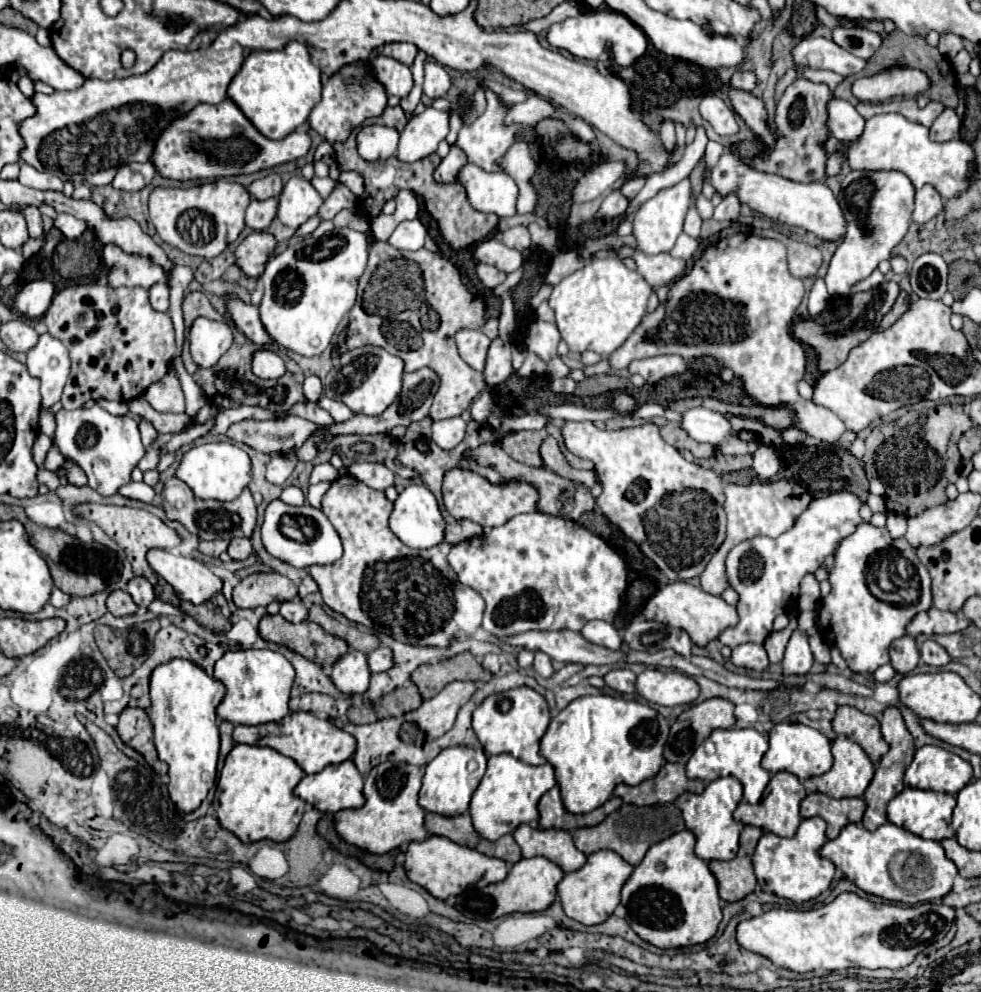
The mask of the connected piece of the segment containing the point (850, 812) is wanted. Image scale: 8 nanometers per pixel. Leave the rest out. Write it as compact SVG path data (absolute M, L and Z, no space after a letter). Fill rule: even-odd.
M808 794L802 804L800 804L800 814L802 818L812 818L812 816L820 816L826 820L828 830L826 836L828 838L836 838L840 834L840 830L854 822L862 822L866 810L866 802L862 798L832 798L828 794Z

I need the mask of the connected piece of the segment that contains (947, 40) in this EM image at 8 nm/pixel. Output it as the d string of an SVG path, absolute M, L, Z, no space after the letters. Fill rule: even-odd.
M948 32L940 36L938 50L940 50L940 54L944 54L946 58L952 60L962 48L964 48L964 44L962 44L962 38L960 38L960 36L954 36L954 34L948 34Z

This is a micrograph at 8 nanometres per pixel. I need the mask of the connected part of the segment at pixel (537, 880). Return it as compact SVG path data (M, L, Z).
M544 856L522 858L512 866L512 870L502 882L488 884L484 888L468 888L464 894L458 896L456 906L464 916L470 916L472 920L494 920L512 912L544 912L554 902L556 884L562 878L562 868L558 868Z

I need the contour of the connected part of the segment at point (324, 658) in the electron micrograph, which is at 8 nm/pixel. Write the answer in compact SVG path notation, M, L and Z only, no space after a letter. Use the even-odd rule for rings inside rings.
M266 614L260 620L260 636L268 642L276 642L290 648L324 668L332 666L340 656L348 652L348 644L342 638L328 634L318 624L310 620L292 624L280 614Z

